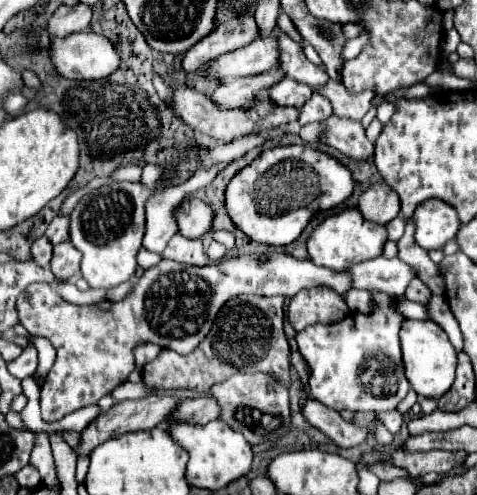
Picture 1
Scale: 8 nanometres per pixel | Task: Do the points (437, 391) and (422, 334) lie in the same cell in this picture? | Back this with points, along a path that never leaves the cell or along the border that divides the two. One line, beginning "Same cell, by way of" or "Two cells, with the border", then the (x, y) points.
Same cell, by way of (438, 388), (432, 374), (432, 349)

